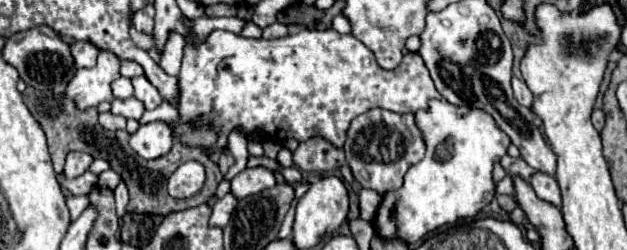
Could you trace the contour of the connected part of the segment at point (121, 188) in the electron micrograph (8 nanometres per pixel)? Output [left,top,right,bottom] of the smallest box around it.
[114,180,128,218]

